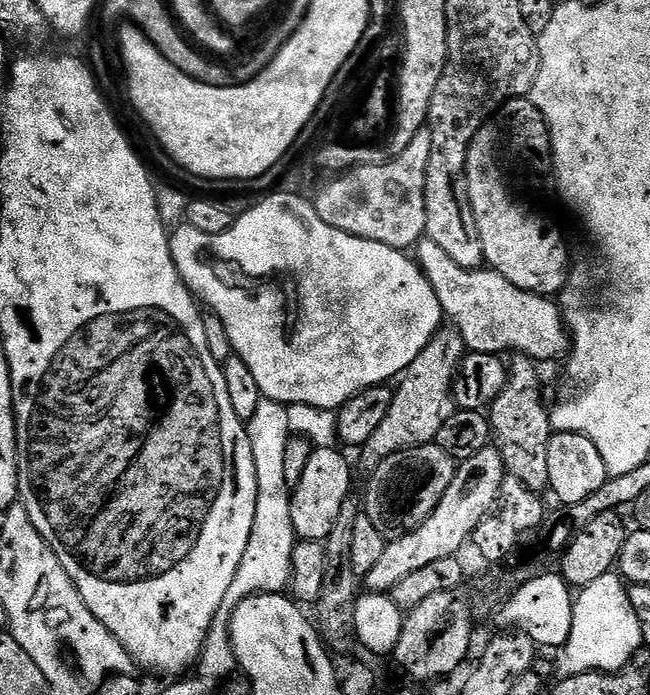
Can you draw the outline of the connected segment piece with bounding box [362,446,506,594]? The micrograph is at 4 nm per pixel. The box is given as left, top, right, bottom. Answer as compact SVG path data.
M495 446L486 447L468 460L459 461L454 482L450 482L446 494L442 494L442 502L438 502L432 516L414 531L388 540L386 550L382 550L382 559L374 565L374 570L370 570L368 576L363 577L363 587L369 593L391 593L392 588L398 586L402 578L414 574L414 570L422 570L422 566L430 566L430 562L456 556L459 548L471 541L482 518L486 518L496 507L505 478L504 460Z

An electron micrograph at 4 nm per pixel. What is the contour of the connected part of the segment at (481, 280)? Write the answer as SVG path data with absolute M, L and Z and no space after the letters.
M427 238L416 245L414 260L430 282L434 294L438 294L438 302L442 306L445 317L462 334L464 347L468 352L516 353L543 362L543 360L556 360L560 355L561 359L569 351L570 337L564 326L564 313L555 299L522 290L514 286L514 282L506 282L506 278L502 278L502 274L497 272L458 266L458 262L451 260L433 240Z

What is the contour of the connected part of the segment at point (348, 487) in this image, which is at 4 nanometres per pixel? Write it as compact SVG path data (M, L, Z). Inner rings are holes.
M335 447L313 450L306 471L302 473L302 482L292 489L292 521L300 540L327 540L330 530L334 530L334 522L338 522L342 502L346 502L353 491L352 468L343 456L345 453L338 451Z

